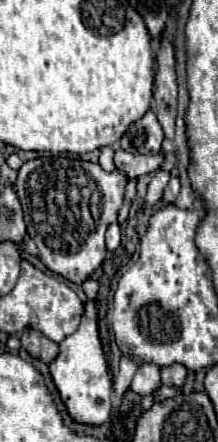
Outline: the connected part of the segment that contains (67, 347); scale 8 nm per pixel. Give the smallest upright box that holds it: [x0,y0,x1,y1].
[50,300,112,426]

